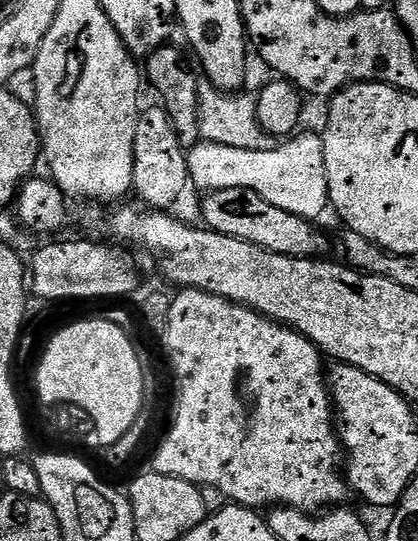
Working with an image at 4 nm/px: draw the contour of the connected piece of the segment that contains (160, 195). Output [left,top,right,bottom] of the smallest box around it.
[133,106,190,210]

